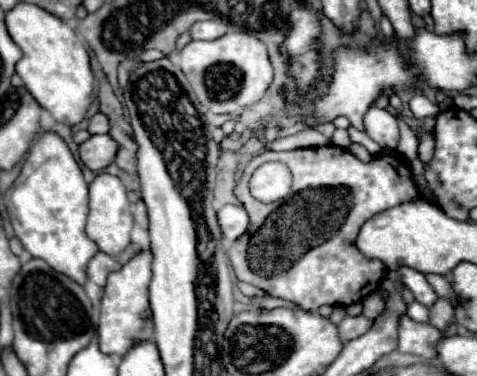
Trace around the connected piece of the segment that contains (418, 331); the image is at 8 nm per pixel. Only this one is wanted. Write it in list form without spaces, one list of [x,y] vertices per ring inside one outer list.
[[[409,316],[401,318],[401,322],[399,322],[399,352],[431,360],[435,356],[433,344],[437,340],[441,340],[441,332],[435,326],[415,322]]]

